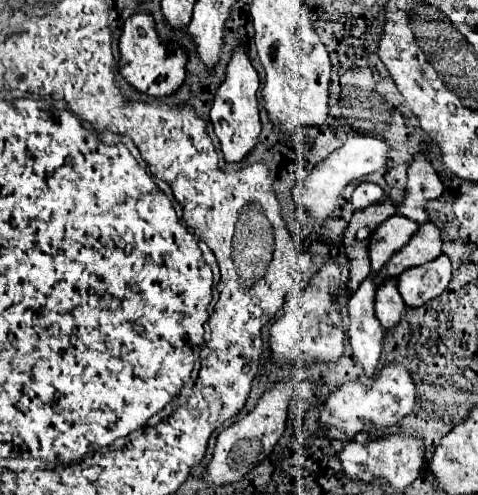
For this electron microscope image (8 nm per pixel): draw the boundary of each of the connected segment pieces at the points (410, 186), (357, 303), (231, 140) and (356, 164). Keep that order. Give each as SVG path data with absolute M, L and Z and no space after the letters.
M425 152L413 154L413 160L409 162L409 180L407 180L407 198L399 204L399 214L423 224L427 222L425 214L425 202L439 198L443 194L443 180L433 168L431 160L425 156Z
M349 300L349 342L353 348L353 356L365 368L367 376L373 376L379 354L381 354L383 326L375 316L373 304L365 300Z
M237 44L231 52L231 60L225 68L225 80L217 88L213 108L211 108L211 122L213 122L215 134L221 142L221 152L227 162L239 162L251 152L251 148L257 142L257 136L261 132L257 88L259 88L259 74L251 64L245 52L245 46Z
M351 132L349 138L341 148L331 152L323 162L315 166L315 170L301 182L295 184L293 188L293 198L299 204L301 210L309 212L317 222L329 218L329 214L335 210L337 198L341 196L343 188L349 182L359 180L361 176L367 176L369 172L377 172L387 164L387 156L391 152L391 144L383 140L377 134L361 134L361 132Z

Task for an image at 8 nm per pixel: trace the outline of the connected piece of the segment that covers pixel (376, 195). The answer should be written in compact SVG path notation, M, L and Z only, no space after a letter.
M373 182L357 184L355 190L353 190L353 196L351 196L355 210L363 210L369 204L377 204L381 200L383 200L383 190L381 190L379 184L373 184Z

